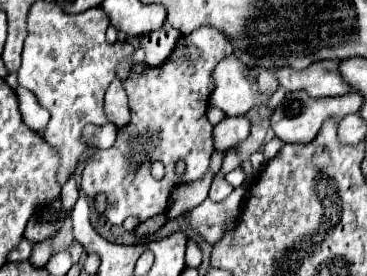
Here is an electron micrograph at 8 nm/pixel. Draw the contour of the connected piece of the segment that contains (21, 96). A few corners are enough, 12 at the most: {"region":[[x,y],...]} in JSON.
{"region":[[18,87],[20,113],[30,129],[42,133],[46,109],[28,89]]}

